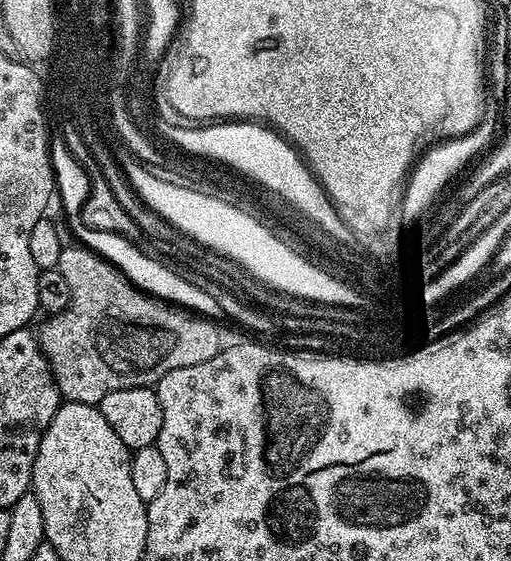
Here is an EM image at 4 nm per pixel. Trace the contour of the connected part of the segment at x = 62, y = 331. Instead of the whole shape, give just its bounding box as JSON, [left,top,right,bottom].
[36,246,223,405]

